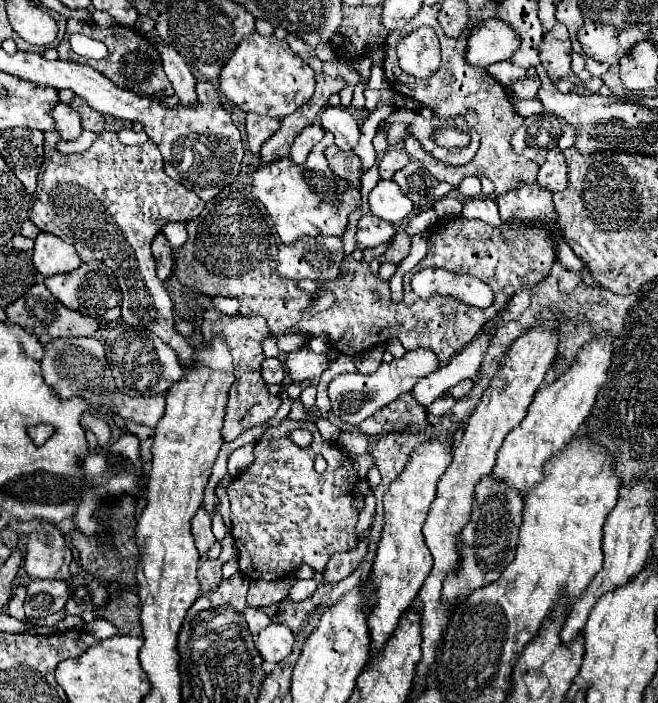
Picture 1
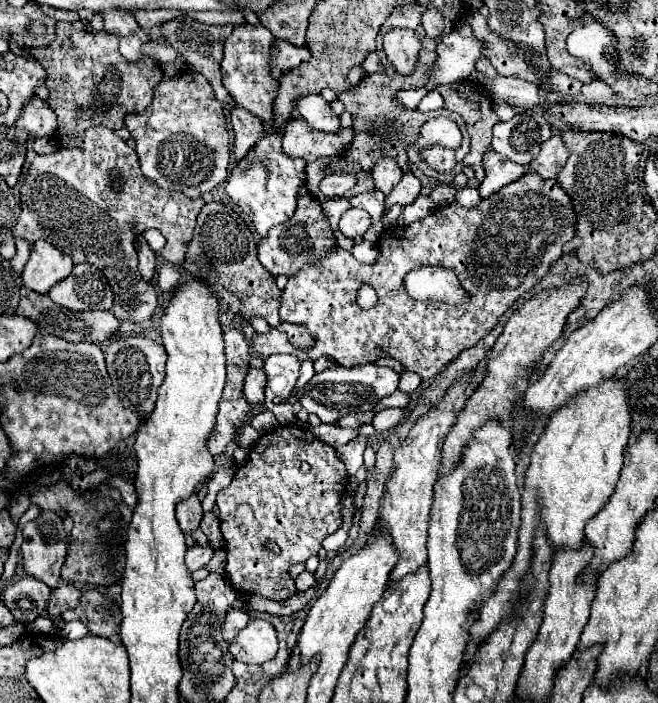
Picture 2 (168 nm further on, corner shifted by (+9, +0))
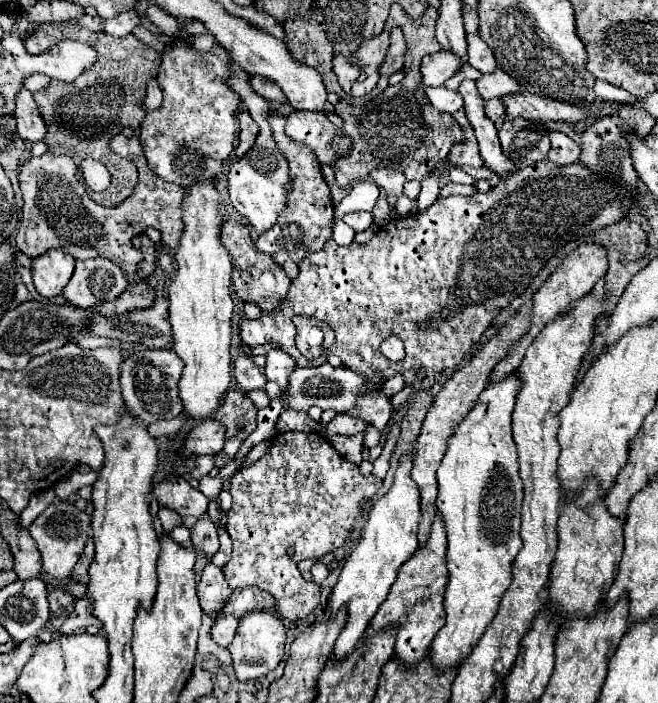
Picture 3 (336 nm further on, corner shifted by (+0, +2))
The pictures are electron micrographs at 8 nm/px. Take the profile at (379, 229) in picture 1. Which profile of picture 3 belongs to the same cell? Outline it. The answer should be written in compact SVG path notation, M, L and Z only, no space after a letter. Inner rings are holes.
M351 212L351 214L343 216L343 222L349 224L355 232L363 232L363 230L367 230L371 226L373 216L369 212Z

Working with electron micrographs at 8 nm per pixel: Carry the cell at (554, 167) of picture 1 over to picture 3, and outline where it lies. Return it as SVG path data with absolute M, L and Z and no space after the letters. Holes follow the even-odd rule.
M551 132L551 150L547 154L547 160L557 166L567 166L579 160L579 146L565 136L563 132Z

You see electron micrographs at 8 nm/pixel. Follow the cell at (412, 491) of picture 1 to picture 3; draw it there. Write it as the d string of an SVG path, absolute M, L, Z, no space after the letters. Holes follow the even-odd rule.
M523 306L519 312L515 312L511 316L511 320L499 330L499 334L495 338L491 338L463 368L459 368L443 384L443 390L435 396L435 400L433 400L433 404L431 404L431 408L429 408L425 420L423 420L421 434L417 438L417 448L413 452L413 470L411 470L411 478L413 478L413 482L417 484L417 488L421 492L421 520L419 520L419 532L417 532L419 548L423 548L427 544L431 524L433 524L433 518L437 514L437 508L435 508L435 498L437 498L435 472L437 472L443 456L445 456L447 442L455 434L455 428L465 418L465 414L469 410L473 410L473 406L477 404L477 398L485 390L489 374L495 368L495 364L507 356L507 352L515 346L515 342L521 338L521 332L525 332L525 328L529 328L529 306Z

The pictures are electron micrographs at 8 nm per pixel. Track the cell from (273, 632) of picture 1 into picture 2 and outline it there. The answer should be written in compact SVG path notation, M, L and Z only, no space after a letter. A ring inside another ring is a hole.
M252 618L244 630L230 644L234 660L244 664L264 664L278 652L276 630L268 620Z

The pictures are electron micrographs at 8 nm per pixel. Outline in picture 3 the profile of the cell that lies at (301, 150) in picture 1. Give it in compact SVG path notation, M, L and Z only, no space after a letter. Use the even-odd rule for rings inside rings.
M293 110L287 116L285 134L311 148L319 164L333 164L339 158L335 140L343 136L343 130L333 126L323 112L301 112Z

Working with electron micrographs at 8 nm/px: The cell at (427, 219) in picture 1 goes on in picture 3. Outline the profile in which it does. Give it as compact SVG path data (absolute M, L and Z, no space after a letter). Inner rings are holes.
M445 162L437 164L437 168L421 182L423 190L421 190L419 198L417 198L417 210L419 210L419 212L427 210L427 208L439 198L439 170L443 168L443 164L445 164Z

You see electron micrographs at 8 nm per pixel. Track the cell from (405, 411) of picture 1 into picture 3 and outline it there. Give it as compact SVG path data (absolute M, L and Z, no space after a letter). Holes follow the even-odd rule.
M337 414L331 422L323 424L321 434L327 438L327 436L333 436L333 434L357 434L361 430L365 430L365 420L363 418Z

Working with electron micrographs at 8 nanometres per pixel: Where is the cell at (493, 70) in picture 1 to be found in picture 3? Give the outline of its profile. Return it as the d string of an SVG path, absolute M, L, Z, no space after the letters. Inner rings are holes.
M499 68L493 74L483 74L477 80L477 88L479 88L479 92L485 100L503 98L503 96L509 96L509 94L521 92L521 84L513 76L509 76L507 72L503 72Z

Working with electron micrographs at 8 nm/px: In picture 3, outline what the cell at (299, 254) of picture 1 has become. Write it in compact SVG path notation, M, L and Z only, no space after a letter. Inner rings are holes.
M271 116L271 128L273 128L273 138L275 138L277 146L281 148L281 152L285 154L285 158L289 162L293 182L291 182L291 190L289 190L287 212L283 212L277 218L277 224L269 232L263 232L255 240L255 244L261 252L273 256L279 264L283 264L287 260L301 262L309 254L319 252L323 248L323 244L331 238L331 234L333 234L333 202L331 202L329 186L325 184L325 180L321 176L321 166L317 164L317 158L313 156L313 152L309 152L309 148L305 148L303 144L293 144L293 140L289 140L285 136L285 132L283 132L285 118Z

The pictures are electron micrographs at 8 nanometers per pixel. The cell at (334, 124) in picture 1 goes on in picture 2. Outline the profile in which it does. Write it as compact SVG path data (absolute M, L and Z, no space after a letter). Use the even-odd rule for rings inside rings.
M304 94L294 100L296 112L316 130L336 132L340 128L338 116L332 112L330 104L320 94Z

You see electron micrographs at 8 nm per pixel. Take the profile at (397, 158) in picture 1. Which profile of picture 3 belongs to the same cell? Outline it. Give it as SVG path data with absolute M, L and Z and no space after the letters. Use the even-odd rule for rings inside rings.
M377 168L369 174L379 186L385 188L387 192L387 202L389 206L393 208L397 198L403 194L403 184L405 184L405 174L401 170L395 170L395 168Z

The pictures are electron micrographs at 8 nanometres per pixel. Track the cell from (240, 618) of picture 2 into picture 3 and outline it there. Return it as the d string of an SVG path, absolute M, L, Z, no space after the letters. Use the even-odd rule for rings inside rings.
M223 616L223 618L219 618L219 620L213 624L213 628L211 628L213 640L215 640L219 646L227 648L227 646L231 644L237 628L239 628L239 622L241 622L241 620L235 618L235 616Z

